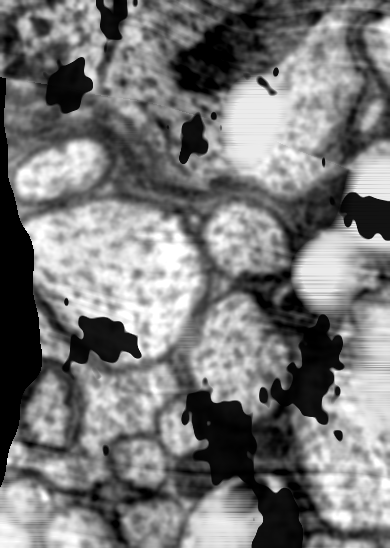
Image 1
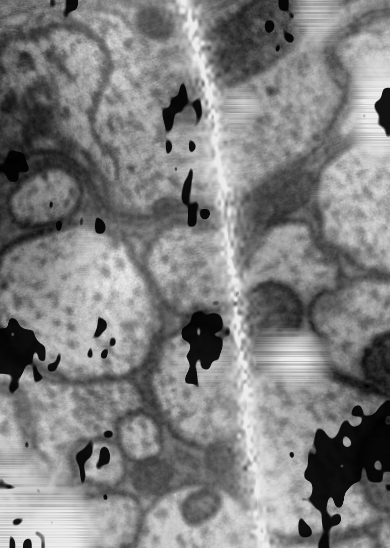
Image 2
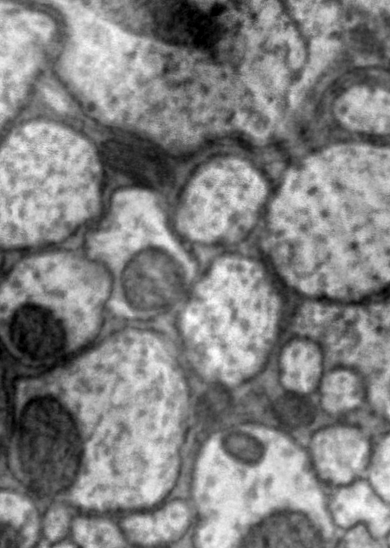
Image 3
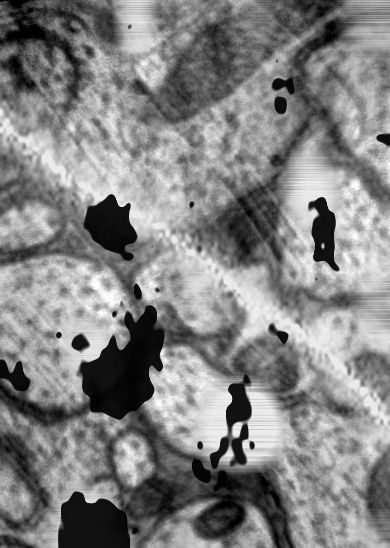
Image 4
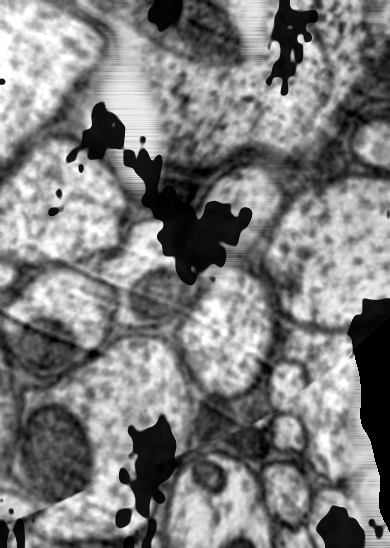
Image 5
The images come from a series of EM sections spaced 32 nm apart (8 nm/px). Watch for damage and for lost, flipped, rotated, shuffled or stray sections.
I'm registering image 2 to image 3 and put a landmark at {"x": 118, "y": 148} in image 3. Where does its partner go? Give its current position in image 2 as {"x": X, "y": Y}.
{"x": 297, "y": 181}

